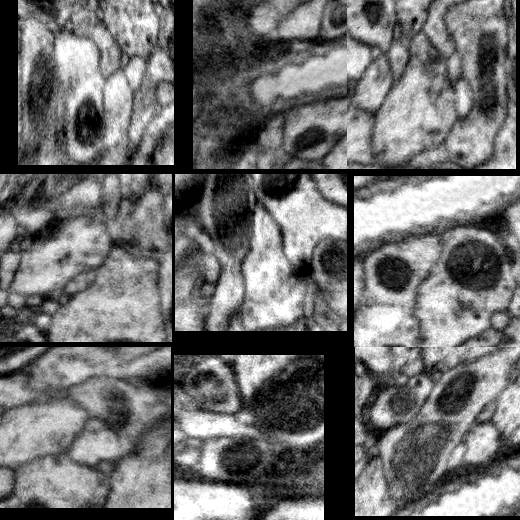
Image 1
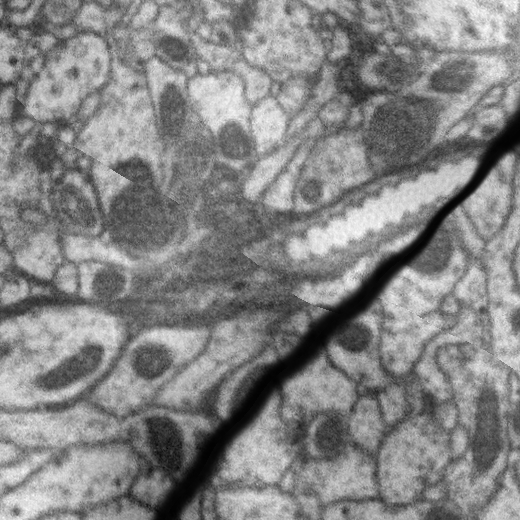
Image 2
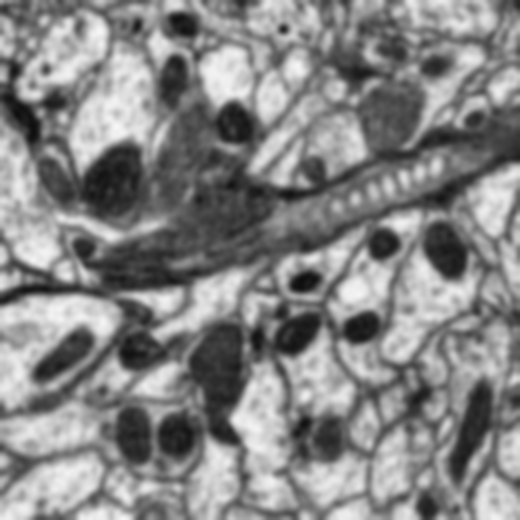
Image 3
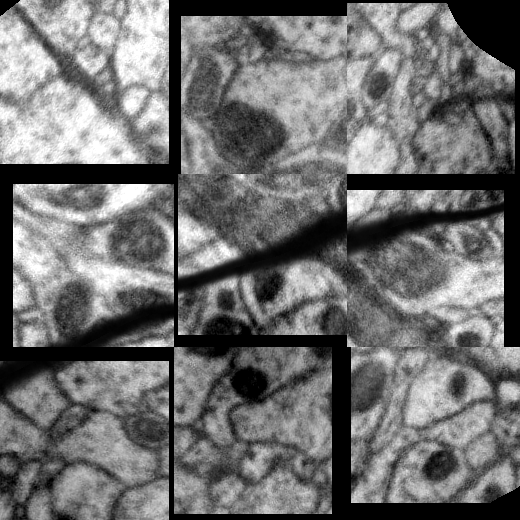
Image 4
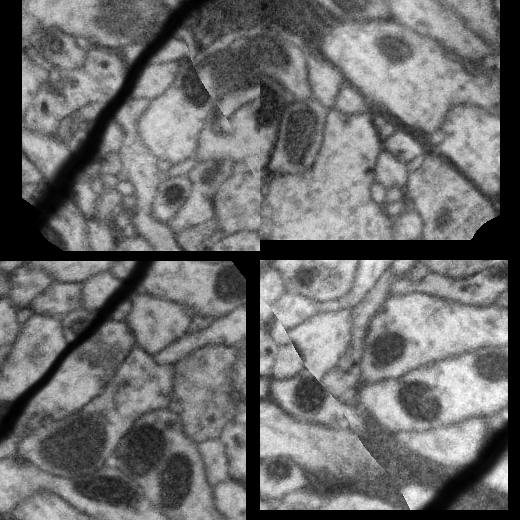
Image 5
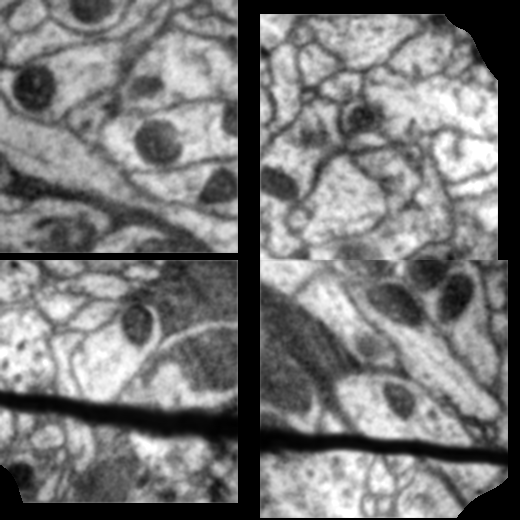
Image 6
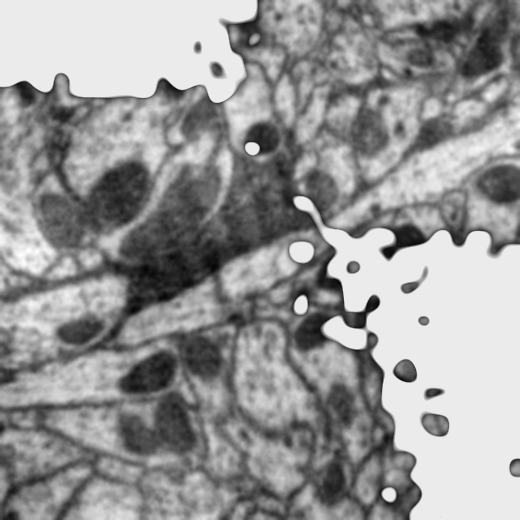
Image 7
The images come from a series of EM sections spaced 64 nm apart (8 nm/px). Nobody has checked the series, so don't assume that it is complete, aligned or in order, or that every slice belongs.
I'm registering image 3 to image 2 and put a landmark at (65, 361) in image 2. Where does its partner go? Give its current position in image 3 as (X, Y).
(52, 351)

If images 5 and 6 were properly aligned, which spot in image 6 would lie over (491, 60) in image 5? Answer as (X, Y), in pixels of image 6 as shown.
(493, 419)

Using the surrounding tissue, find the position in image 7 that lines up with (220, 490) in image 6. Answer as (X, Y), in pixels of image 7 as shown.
(24, 99)

